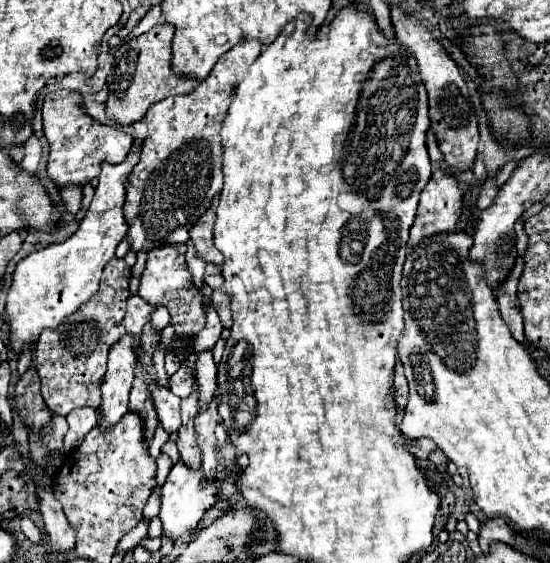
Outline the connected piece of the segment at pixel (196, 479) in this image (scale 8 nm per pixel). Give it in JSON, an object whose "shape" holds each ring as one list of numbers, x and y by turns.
{"shape":[[177,462,169,476,167,476,167,482,163,484,161,488,161,508,159,508,159,520,163,524,163,534,161,538,167,538,171,542,175,542,177,538,181,538,183,534,187,534,189,530,193,530,201,516,213,508,213,504,217,502,215,500,215,494,217,494,217,488,213,484,205,484,201,486,201,478,203,478,203,472,197,470,197,472,191,472,183,462]]}

